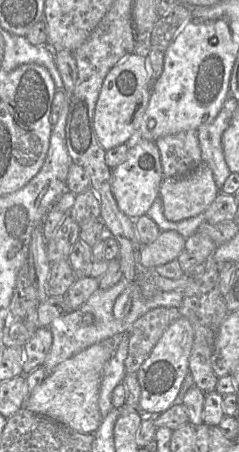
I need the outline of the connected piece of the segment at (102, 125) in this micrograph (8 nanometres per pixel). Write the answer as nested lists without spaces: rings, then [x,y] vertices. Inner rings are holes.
[[[132,53],[117,63],[106,75],[95,107],[94,128],[99,144],[107,151],[134,136],[150,98],[149,61]]]

